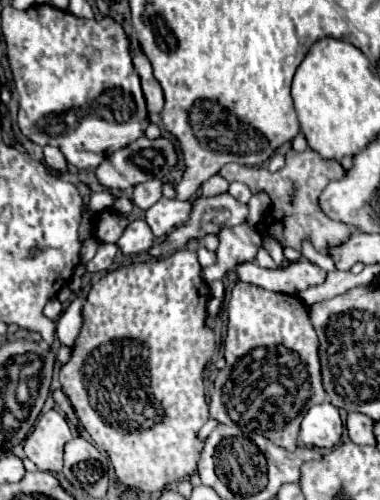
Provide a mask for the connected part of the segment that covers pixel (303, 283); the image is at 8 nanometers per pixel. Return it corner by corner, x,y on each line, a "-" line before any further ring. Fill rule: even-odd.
304,259
274,271
262,269
254,261
246,261
236,265
236,273
244,283
252,283
258,287
266,287
268,291
278,291
288,295
296,295
308,287
322,285
326,281
326,271
322,271
318,265

